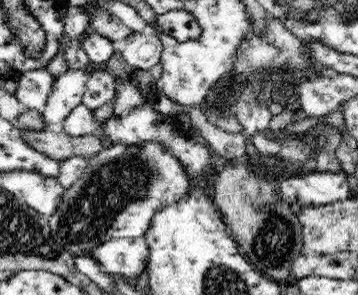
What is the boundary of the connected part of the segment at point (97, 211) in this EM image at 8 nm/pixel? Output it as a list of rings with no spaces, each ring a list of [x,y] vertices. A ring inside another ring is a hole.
[[[159,140],[138,144],[114,143],[88,160],[72,187],[64,191],[60,207],[49,216],[52,240],[60,249],[78,255],[89,254],[95,247],[112,238],[144,238],[152,227],[154,215],[164,206],[186,198],[191,185],[180,160],[172,156]]]

